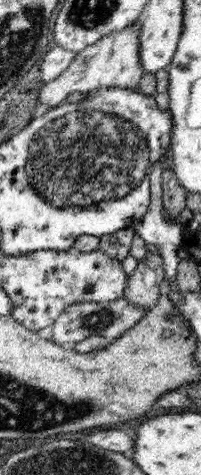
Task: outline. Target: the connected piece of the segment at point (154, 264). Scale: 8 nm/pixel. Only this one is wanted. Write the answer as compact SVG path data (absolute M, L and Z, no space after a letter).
M147 252L128 277L125 300L143 308L143 311L150 310L159 301L159 285L164 277L162 257Z

